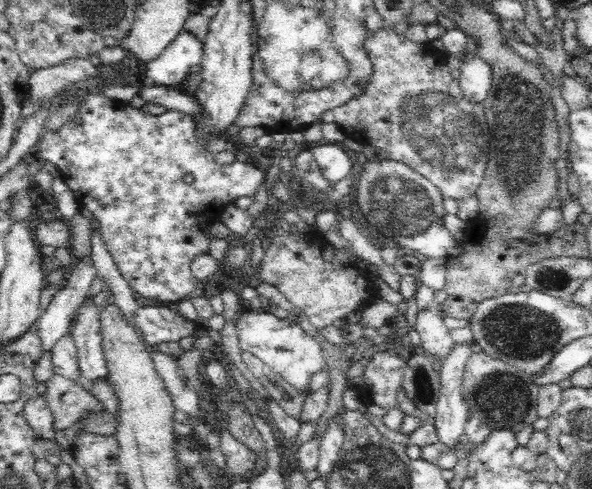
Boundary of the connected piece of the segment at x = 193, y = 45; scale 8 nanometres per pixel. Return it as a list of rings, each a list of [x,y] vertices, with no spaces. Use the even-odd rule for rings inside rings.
[[[182,29],[158,58],[146,64],[144,79],[156,86],[171,87],[188,78],[190,68],[201,64],[203,42]]]

